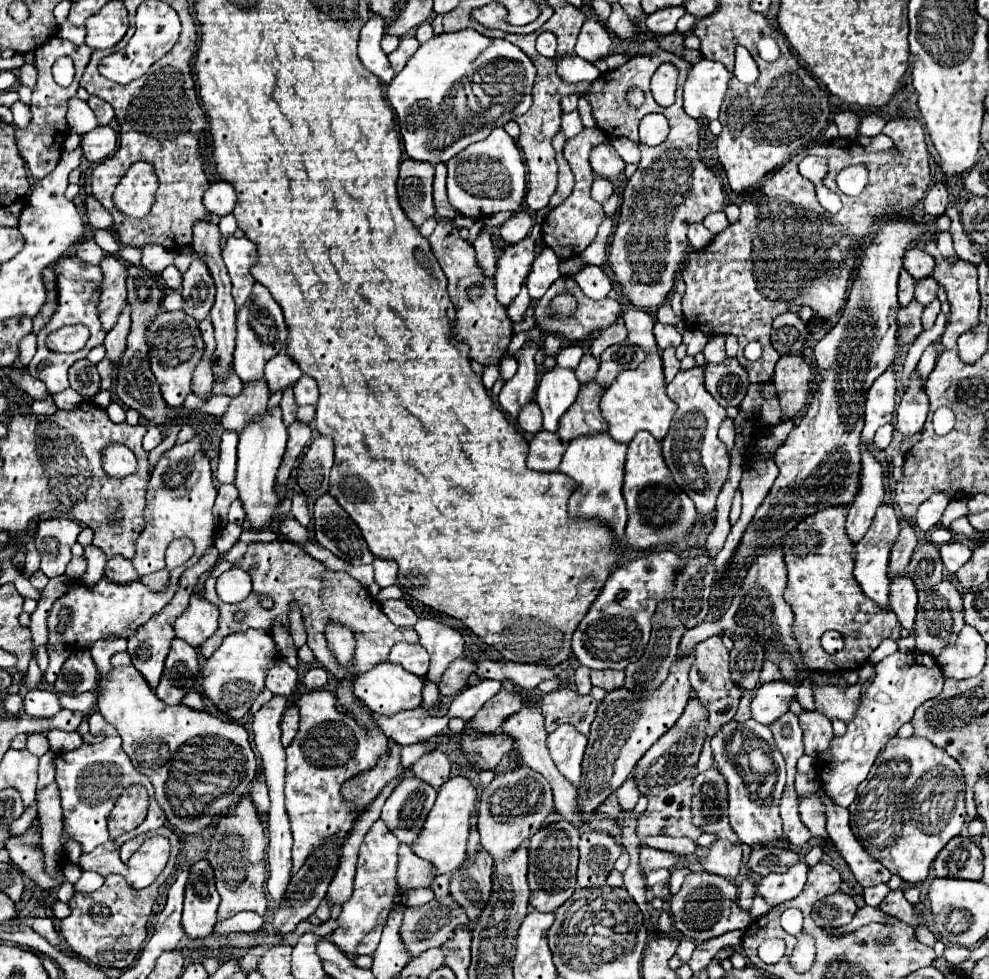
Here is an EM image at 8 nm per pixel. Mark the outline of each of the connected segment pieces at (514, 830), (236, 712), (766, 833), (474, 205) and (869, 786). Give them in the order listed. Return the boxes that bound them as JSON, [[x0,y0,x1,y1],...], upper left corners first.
[[479,767,555,861],[201,629,279,719],[711,719,785,847],[447,129,527,219],[849,737,967,883]]

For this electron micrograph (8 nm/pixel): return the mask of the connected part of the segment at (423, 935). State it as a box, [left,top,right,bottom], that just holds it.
[399,897,471,957]

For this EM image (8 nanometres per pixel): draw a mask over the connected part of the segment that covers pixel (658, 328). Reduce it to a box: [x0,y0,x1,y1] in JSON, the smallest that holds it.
[653,321,681,351]

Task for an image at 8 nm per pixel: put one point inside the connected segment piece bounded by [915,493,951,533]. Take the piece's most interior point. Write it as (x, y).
(929, 513)

